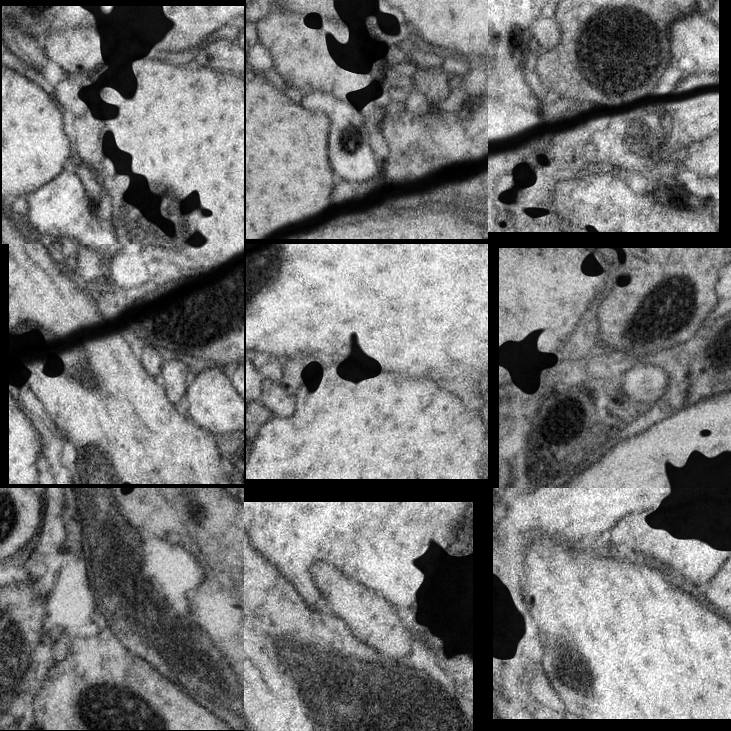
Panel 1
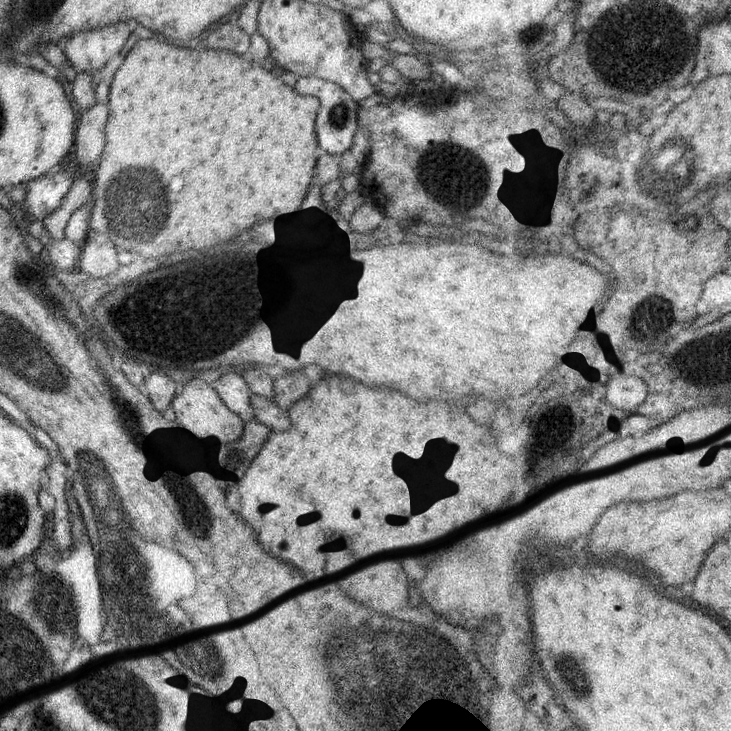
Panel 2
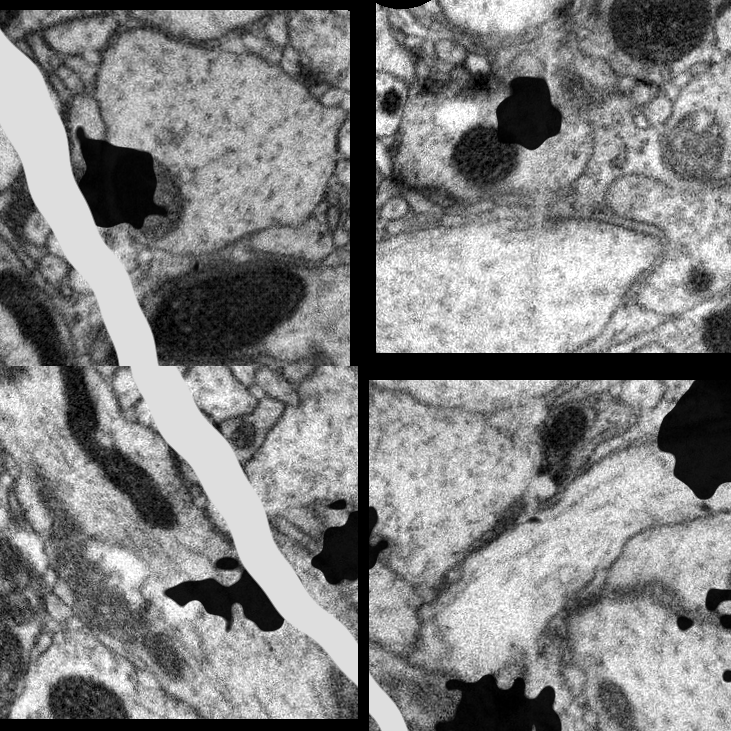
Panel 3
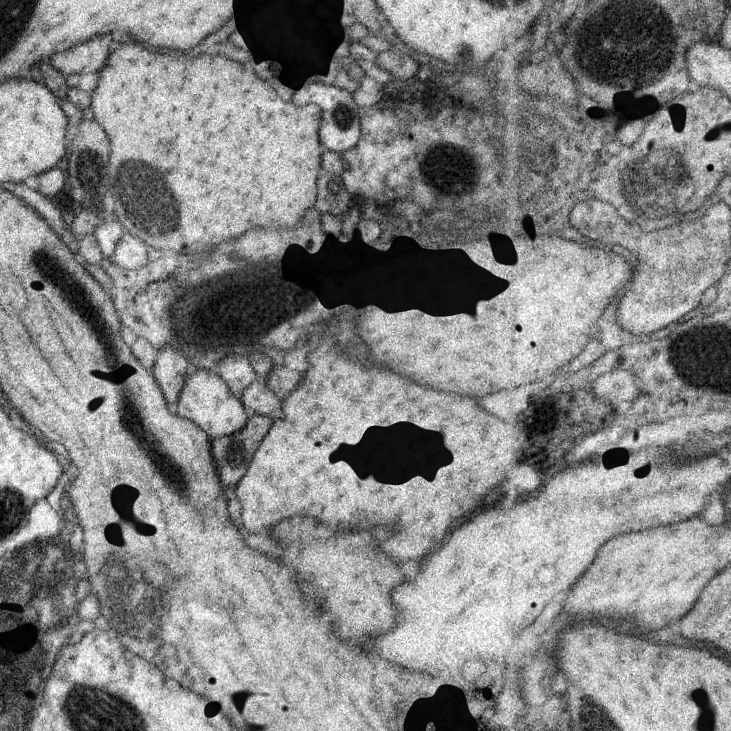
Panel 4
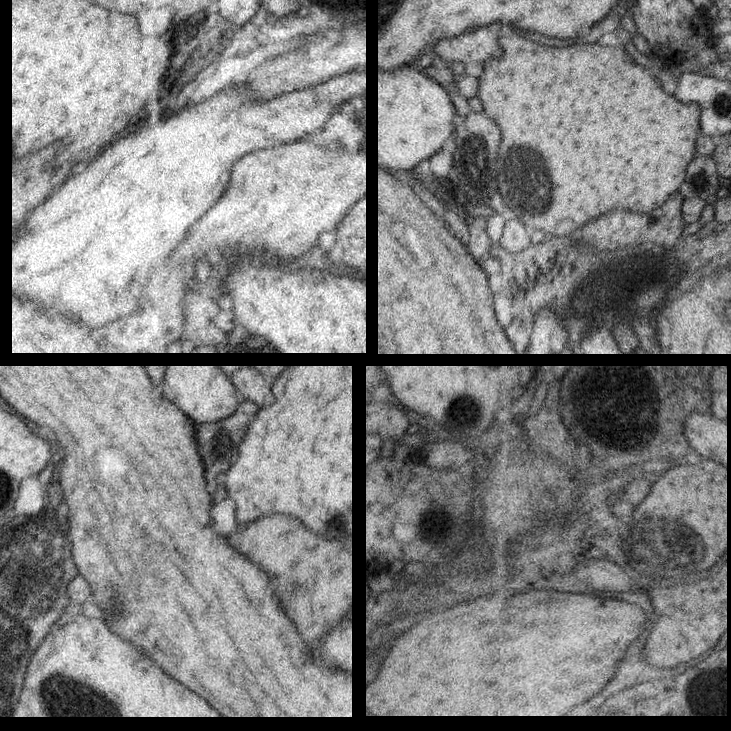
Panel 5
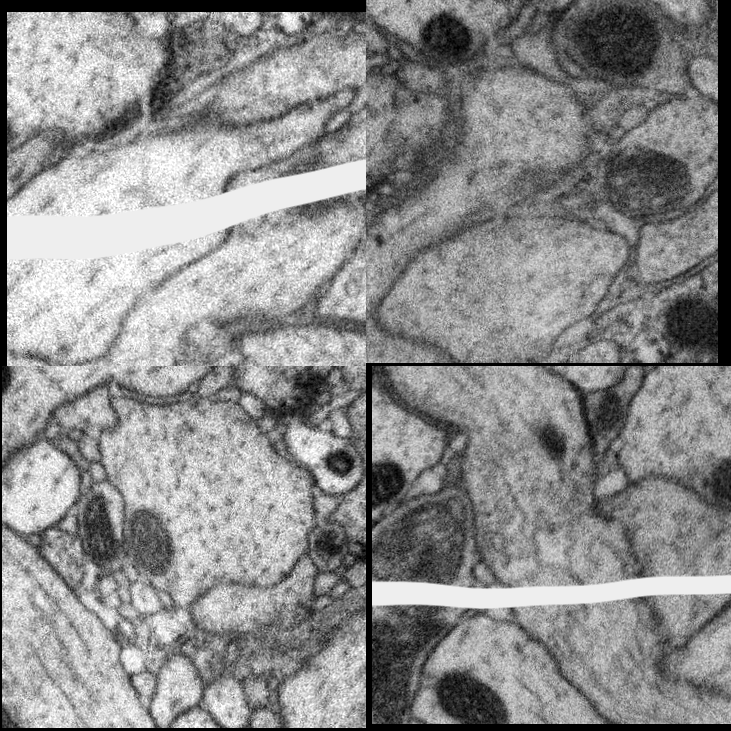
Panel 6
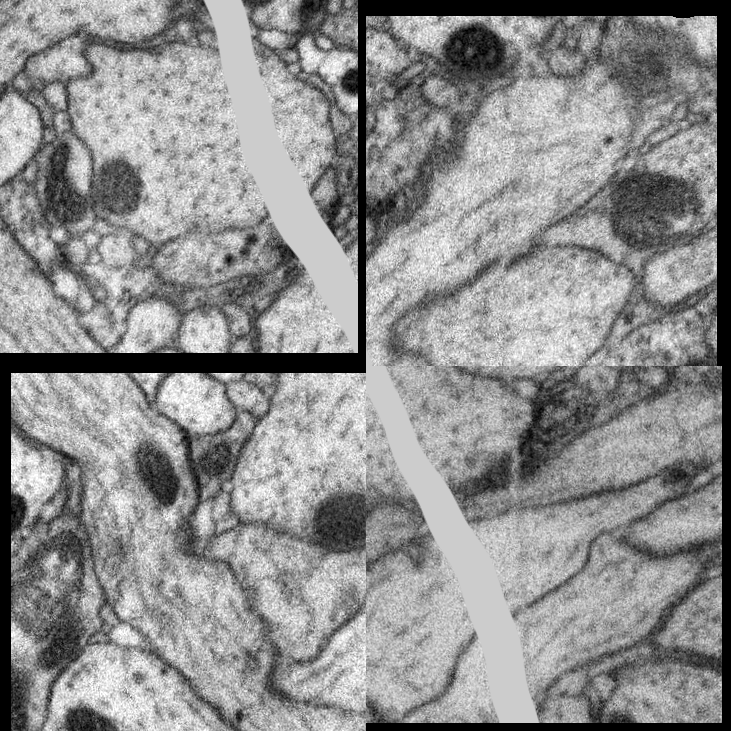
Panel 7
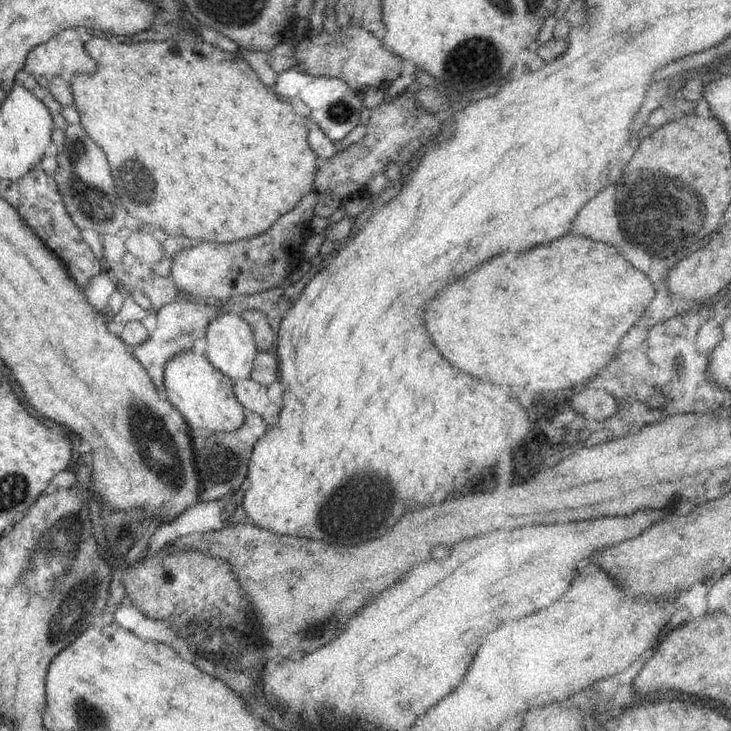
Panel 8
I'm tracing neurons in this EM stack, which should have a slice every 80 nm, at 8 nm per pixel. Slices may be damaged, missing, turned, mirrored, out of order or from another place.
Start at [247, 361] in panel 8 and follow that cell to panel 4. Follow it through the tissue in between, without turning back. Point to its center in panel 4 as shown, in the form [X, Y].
[236, 370]

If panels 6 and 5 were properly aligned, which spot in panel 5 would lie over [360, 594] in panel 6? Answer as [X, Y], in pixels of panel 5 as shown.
[719, 227]

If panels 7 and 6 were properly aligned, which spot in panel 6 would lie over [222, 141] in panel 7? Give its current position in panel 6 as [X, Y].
[236, 497]

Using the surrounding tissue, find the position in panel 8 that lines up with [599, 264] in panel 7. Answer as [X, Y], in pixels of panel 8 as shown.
[610, 263]

